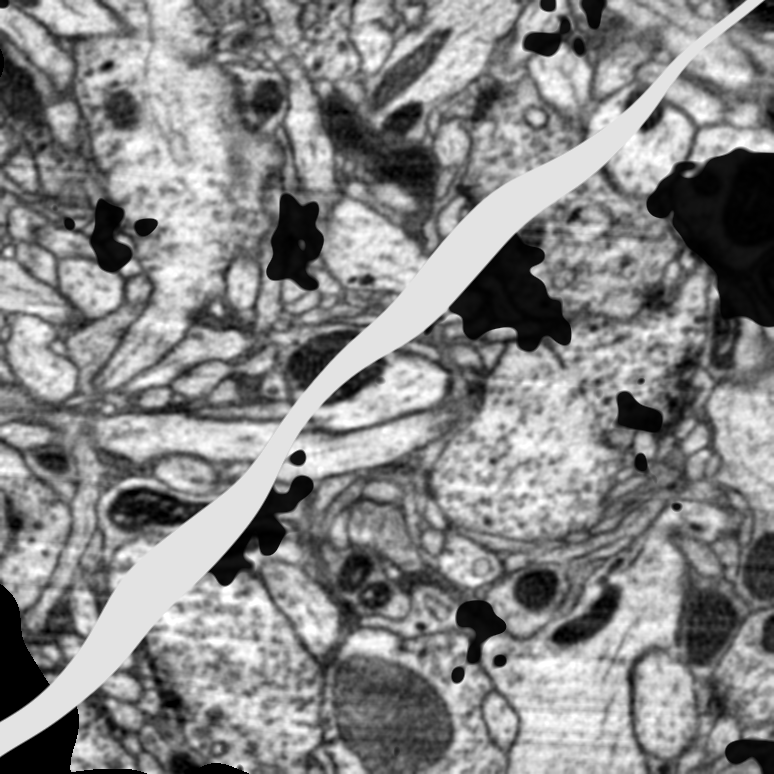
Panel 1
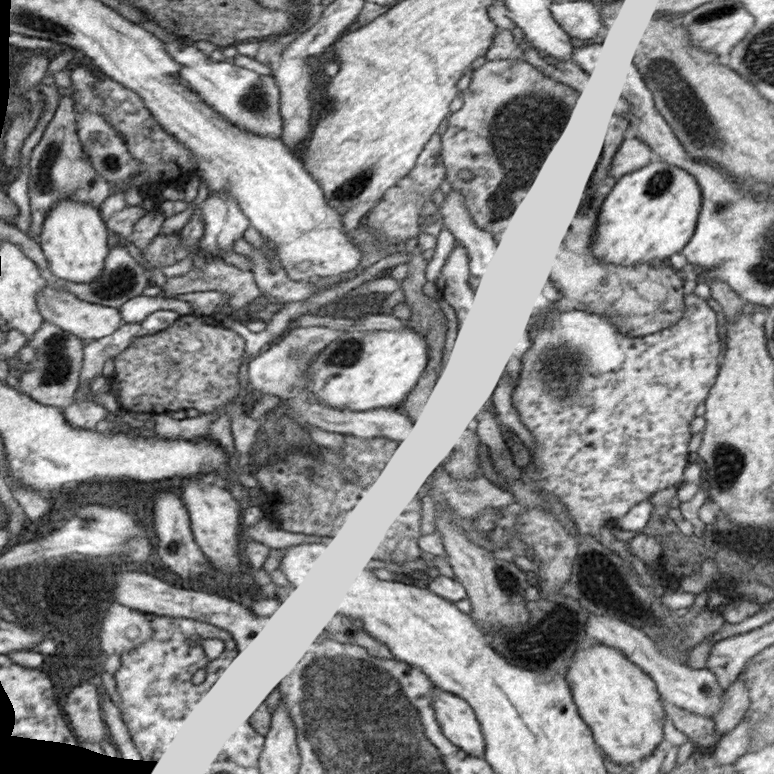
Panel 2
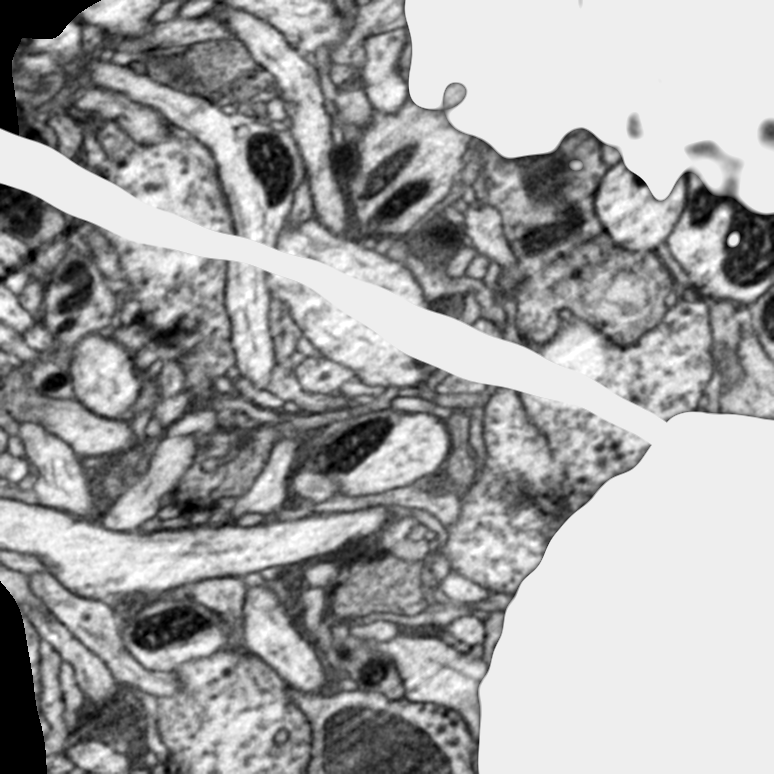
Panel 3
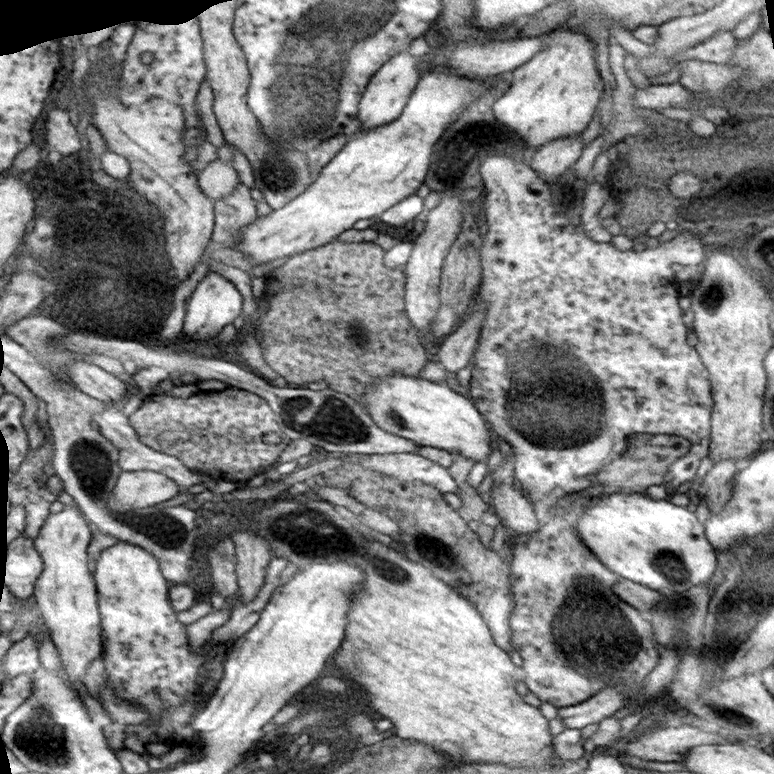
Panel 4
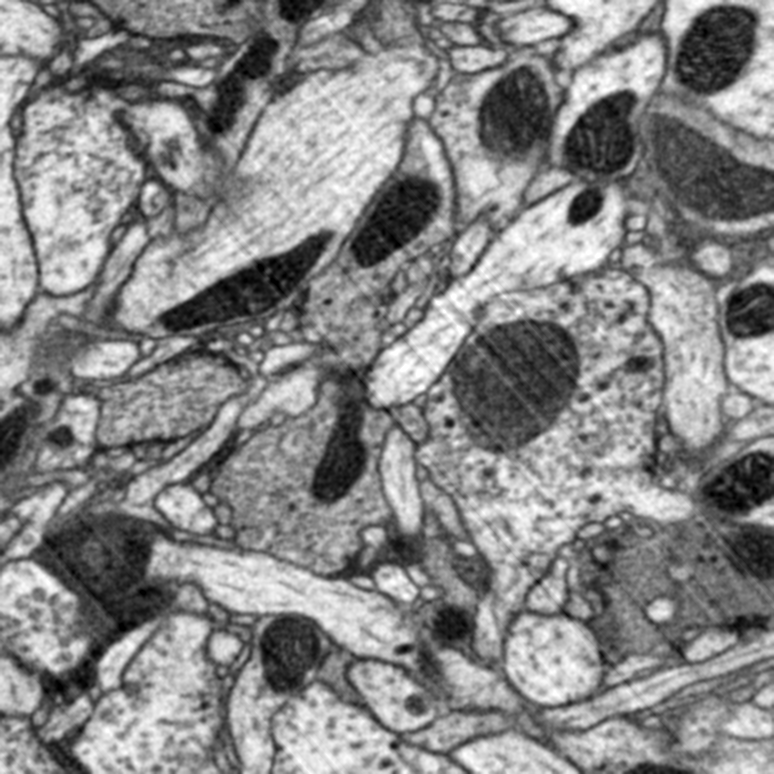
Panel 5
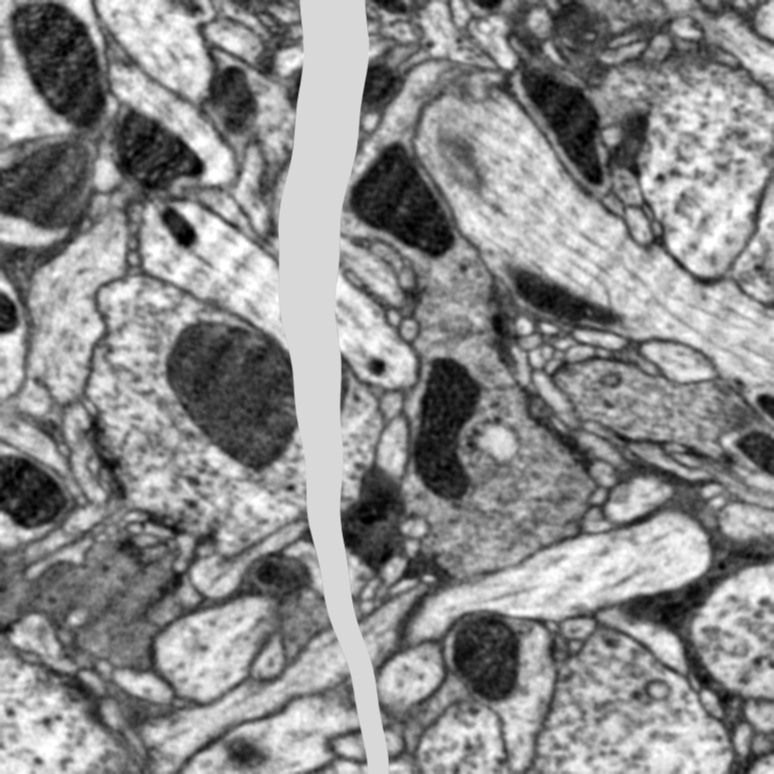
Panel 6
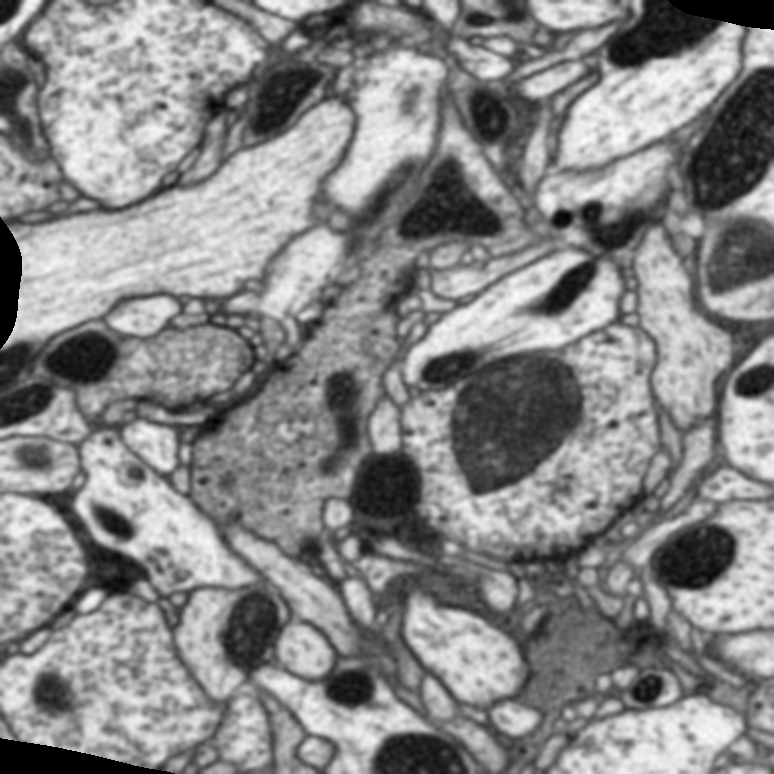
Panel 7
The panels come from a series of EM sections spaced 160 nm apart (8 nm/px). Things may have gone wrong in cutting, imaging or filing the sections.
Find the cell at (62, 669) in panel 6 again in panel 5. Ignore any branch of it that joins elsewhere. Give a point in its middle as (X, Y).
(711, 642)

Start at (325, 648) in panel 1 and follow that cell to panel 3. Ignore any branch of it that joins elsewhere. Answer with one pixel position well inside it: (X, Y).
(269, 632)

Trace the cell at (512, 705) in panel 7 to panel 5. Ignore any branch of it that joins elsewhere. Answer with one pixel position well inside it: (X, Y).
(621, 673)

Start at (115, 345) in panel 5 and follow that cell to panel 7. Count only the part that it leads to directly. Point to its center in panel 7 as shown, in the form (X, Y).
(144, 317)

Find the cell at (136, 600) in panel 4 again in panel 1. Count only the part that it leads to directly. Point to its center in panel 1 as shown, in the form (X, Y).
(97, 290)

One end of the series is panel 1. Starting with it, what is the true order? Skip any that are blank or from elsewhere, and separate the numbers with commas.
1, 3, 2, 4, 5, 6, 7

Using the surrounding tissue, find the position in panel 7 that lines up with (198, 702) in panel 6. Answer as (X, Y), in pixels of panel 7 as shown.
(486, 727)

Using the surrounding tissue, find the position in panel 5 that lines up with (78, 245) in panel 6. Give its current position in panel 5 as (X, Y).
(669, 244)

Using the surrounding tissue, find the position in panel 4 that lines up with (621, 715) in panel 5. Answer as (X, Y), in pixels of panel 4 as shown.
(602, 45)

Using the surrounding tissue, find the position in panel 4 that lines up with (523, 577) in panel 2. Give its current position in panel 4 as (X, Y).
(487, 207)

